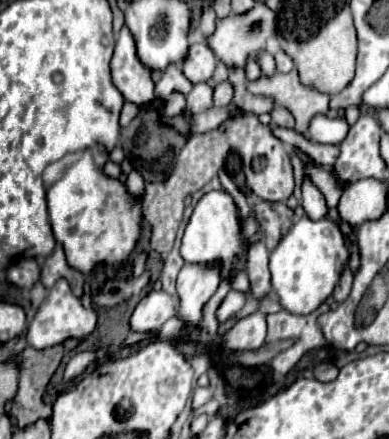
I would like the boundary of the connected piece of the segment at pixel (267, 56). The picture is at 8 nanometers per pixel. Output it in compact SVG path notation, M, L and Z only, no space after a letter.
M261 53L261 55L257 57L257 63L259 63L261 71L263 71L267 77L275 73L275 61L273 61L273 55L271 55L271 53Z

